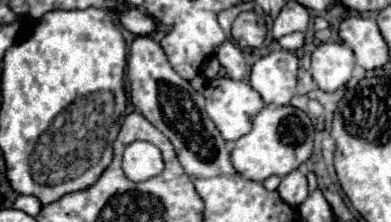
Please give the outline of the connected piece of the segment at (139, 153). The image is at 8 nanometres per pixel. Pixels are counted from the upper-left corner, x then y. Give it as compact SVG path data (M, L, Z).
M135 141L123 153L123 172L133 182L149 180L163 172L160 150L146 141Z

